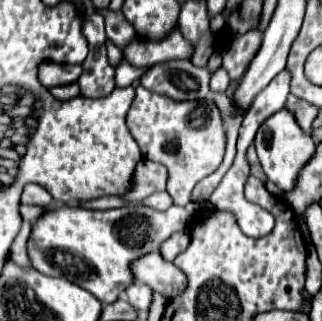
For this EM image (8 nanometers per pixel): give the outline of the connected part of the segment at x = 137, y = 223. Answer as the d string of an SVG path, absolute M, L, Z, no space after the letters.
M125 204L111 210L85 210L81 206L49 208L33 226L29 258L33 268L45 276L63 276L91 292L101 304L111 304L135 280L131 262L159 250L173 232L187 228L189 222L191 216L181 206L171 206L163 212L143 204Z

